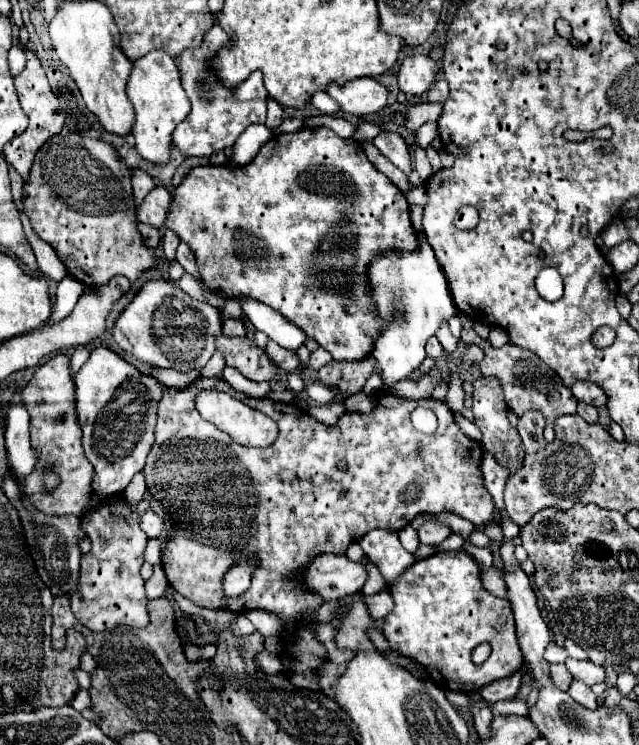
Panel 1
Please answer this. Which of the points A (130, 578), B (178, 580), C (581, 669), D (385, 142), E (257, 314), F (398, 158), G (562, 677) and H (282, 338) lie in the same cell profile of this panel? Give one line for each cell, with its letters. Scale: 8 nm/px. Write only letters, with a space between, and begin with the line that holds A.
A
B
C
D F
E H
G

